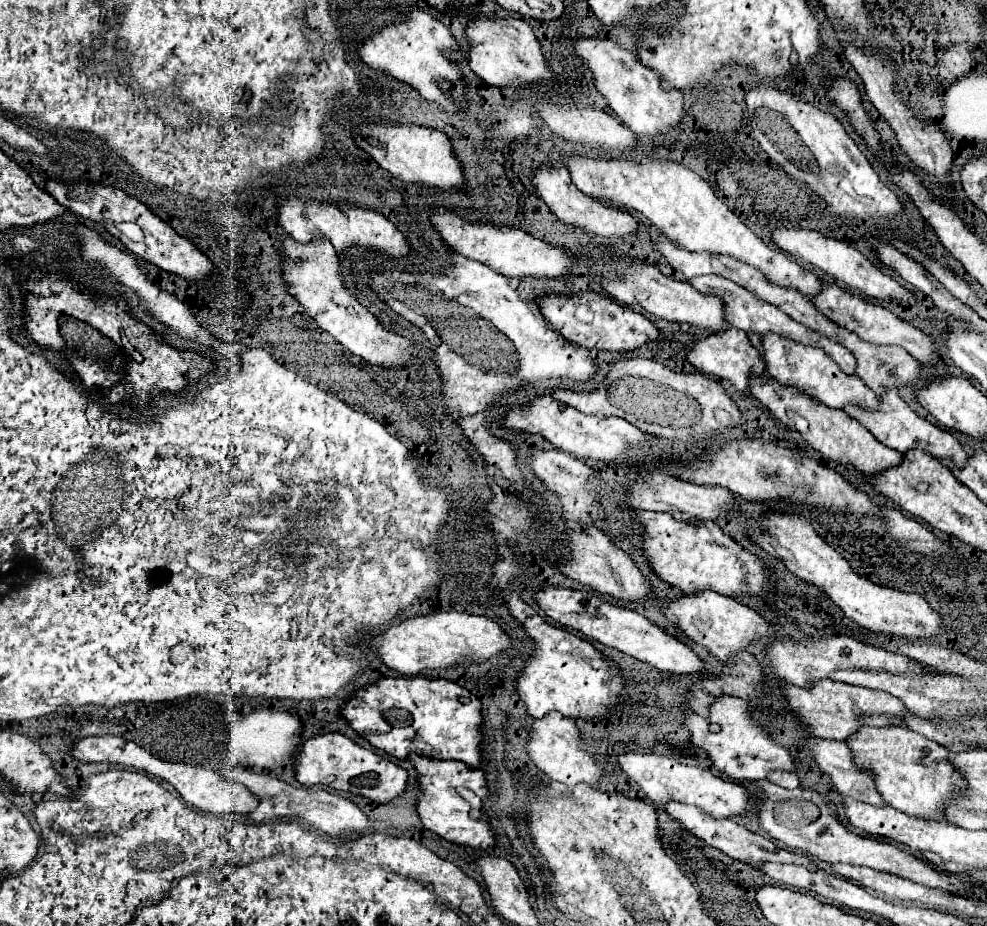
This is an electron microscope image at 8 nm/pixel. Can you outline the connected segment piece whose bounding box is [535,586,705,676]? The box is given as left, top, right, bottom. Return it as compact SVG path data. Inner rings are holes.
M545 586L535 594L535 600L539 602L541 610L553 618L557 624L573 628L587 638L593 638L605 646L617 648L619 652L625 652L637 660L643 660L659 670L689 676L689 674L705 674L705 662L687 646L683 644L677 636L667 634L661 626L651 622L649 618L627 610L613 606L609 602L599 600L593 594L581 592L581 590L571 590L571 588L559 588L559 586Z

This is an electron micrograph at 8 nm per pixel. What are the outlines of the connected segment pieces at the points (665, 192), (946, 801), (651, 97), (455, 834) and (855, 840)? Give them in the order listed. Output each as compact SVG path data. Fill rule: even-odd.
M571 156L567 168L573 184L579 190L589 196L603 198L613 206L641 212L659 232L673 238L677 246L683 246L683 250L733 256L761 270L769 282L801 290L801 294L805 294L809 300L821 292L821 280L813 272L789 260L785 254L771 250L745 222L741 222L733 210L727 208L725 202L715 198L711 186L701 176L681 164L659 160L635 164L627 160L587 160Z
M863 726L861 730L857 730L857 734L853 734L849 738L849 748L855 754L855 762L863 768L869 768L875 774L875 784L877 790L881 792L881 796L897 810L901 810L903 814L911 814L913 818L933 818L933 822L947 822L945 820L945 810L947 806L951 806L955 802L957 796L967 794L969 786L967 782L961 778L961 774L955 770L955 766L949 762L949 750L909 728L871 728L871 726Z
M585 38L575 42L577 54L593 70L597 90L609 100L613 112L639 136L655 136L673 132L685 118L683 94L673 90L665 92L659 84L659 74L643 66L633 54L623 50L609 38Z
M409 754L409 760L419 772L419 784L421 784L423 794L419 796L417 812L427 830L439 834L441 838L445 838L449 842L471 846L477 850L487 850L497 844L497 834L493 832L491 822L487 818L477 818L477 816L473 818L471 804L457 790L457 786L463 786L463 788L469 788L471 792L475 792L477 796L491 796L483 770L471 770L461 762L435 760L435 758L419 756L419 754Z
M759 780L757 782L759 790L761 790L761 800L763 800L763 808L759 810L759 818L761 818L761 828L769 834L769 838L779 840L791 848L799 848L805 854L825 860L829 864L837 864L837 862L847 862L847 864L857 864L857 866L869 866L873 870L881 870L881 872L889 872L907 880L913 880L917 884L925 884L929 888L939 888L939 890L947 890L951 894L959 894L959 896L971 896L969 886L965 882L957 882L947 874L937 872L935 868L931 868L927 862L915 858L913 854L899 850L893 844L887 842L877 842L871 840L869 836L859 836L849 832L843 824L839 824L835 820L835 816L829 812L829 808L821 802L819 794L815 794L813 790L787 790L781 786L775 786L767 780ZM809 798L813 804L817 804L819 808L819 816L813 822L801 822L799 820L799 812L805 810L805 806L809 806Z

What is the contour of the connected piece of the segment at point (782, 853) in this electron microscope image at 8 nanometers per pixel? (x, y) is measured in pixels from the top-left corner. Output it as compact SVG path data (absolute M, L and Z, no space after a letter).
M673 800L673 802L669 802L669 804L665 806L665 810L667 810L675 820L679 820L679 822L683 824L683 828L687 828L687 830L693 832L697 838L705 840L709 846L713 846L713 848L717 848L717 850L729 854L729 856L735 858L735 860L747 862L747 864L751 864L751 866L761 866L761 864L765 864L765 862L781 862L781 864L801 864L801 866L805 866L807 870L819 870L817 862L811 860L809 856L797 854L797 852L781 850L781 848L775 846L773 840L767 840L767 838L763 838L763 836L759 836L759 834L755 834L755 832L749 832L745 826L739 826L739 824L735 824L735 822L731 822L731 820L713 820L713 818L709 818L703 810L699 810L697 806L687 806L687 804L681 804L681 802L675 802L675 800Z

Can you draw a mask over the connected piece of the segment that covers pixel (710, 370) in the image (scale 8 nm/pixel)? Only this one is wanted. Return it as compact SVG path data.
M729 328L725 332L717 332L711 336L705 336L701 340L697 340L687 354L687 360L703 374L713 376L717 380L727 380L731 382L739 392L749 394L749 378L753 378L753 374L761 374L761 370L765 370L761 356L757 354L757 350L753 350L753 344L749 342L747 334L743 330L737 328Z

